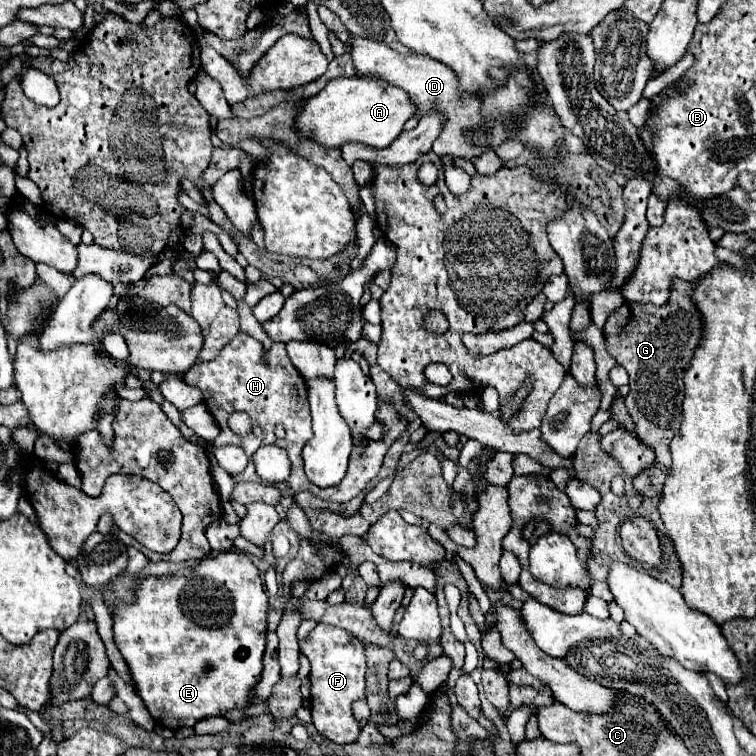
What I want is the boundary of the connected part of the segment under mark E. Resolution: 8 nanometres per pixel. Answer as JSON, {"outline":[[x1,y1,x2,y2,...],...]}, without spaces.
{"outline":[[227,551,227,553,219,553,215,557,203,559,195,569,191,569,191,575,163,575,163,577,153,577,151,575,151,577,145,577,139,583,139,589,135,591,133,605,129,605,127,609,117,609,113,613,113,633,115,633,115,643,121,651,121,655,125,657,129,673,133,677,135,693,143,699,143,703,145,703,147,711,151,713,151,717,161,727,167,727,167,729,175,731,175,729,181,729,181,727,193,727,197,721,213,717,213,715,223,715,225,711,251,707,255,703,255,697,253,697,255,685,261,681,261,673,263,673,267,611,269,611,267,593,263,591,257,567,251,563,251,559,247,555,241,555,241,553,235,553,235,551]]}

